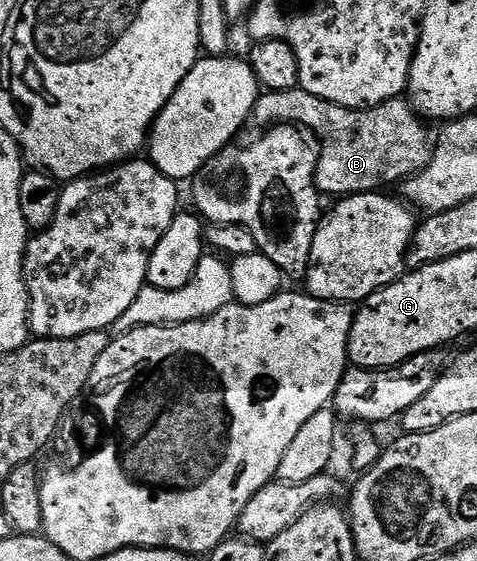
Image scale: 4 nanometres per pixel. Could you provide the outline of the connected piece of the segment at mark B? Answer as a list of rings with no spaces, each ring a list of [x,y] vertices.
[[[301,88],[284,92],[272,90],[259,97],[252,118],[262,128],[297,124],[309,131],[316,142],[318,137],[320,149],[314,182],[326,196],[369,194],[390,188],[386,186],[419,174],[429,164],[432,153],[432,134],[426,131],[427,123],[409,101],[402,98],[393,98],[370,110],[349,110],[320,100]]]

